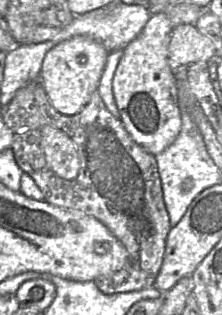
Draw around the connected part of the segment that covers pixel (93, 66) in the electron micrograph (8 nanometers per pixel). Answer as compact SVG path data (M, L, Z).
M85 36L65 40L50 49L42 62L40 82L51 105L61 114L75 115L98 90L109 51L99 42Z

